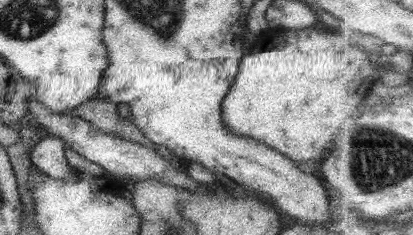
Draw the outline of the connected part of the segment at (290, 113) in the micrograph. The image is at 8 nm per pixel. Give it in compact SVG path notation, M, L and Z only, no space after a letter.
M315 27L286 30L285 33L281 33L281 37L275 35L273 39L267 39L265 43L261 43L261 49L259 51L255 51L255 53L249 51L249 53L245 53L241 57L241 60L239 60L239 69L235 74L234 81L225 94L225 97L223 97L220 105L223 125L229 133L234 133L241 137L250 137L257 143L263 143L263 145L275 149L277 153L285 155L287 159L291 159L295 163L305 163L305 161L309 161L313 157L319 157L325 151L325 147L331 143L333 135L337 131L343 131L343 125L351 125L351 127L355 125L355 121L361 117L359 105L363 103L363 99L374 100L374 93L369 95L369 91L375 91L377 83L371 83L371 87L367 85L367 81L375 81L375 79L371 79L373 73L379 75L377 69L371 65L370 57L365 55L365 50L361 49L360 46L355 47L355 43L351 41L351 37L349 37L349 41L343 41L343 37L337 37L337 34L329 35L329 31L327 30L323 33L321 31L315 31Z

